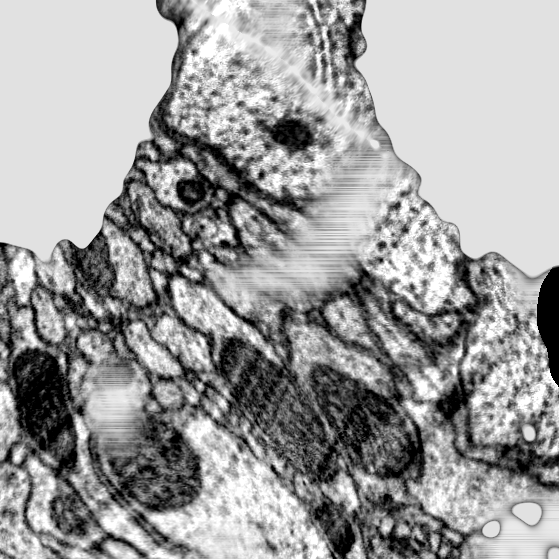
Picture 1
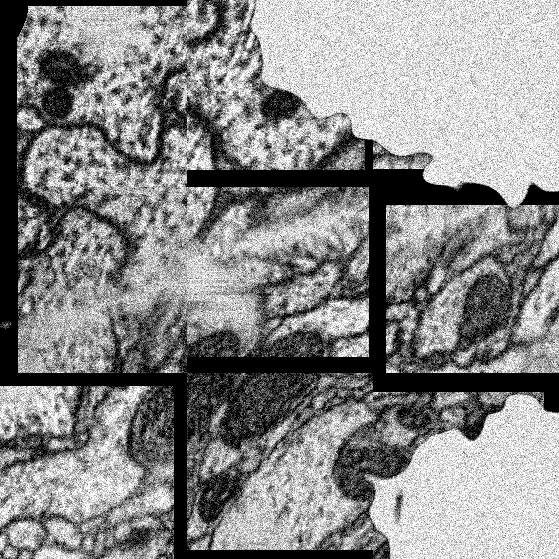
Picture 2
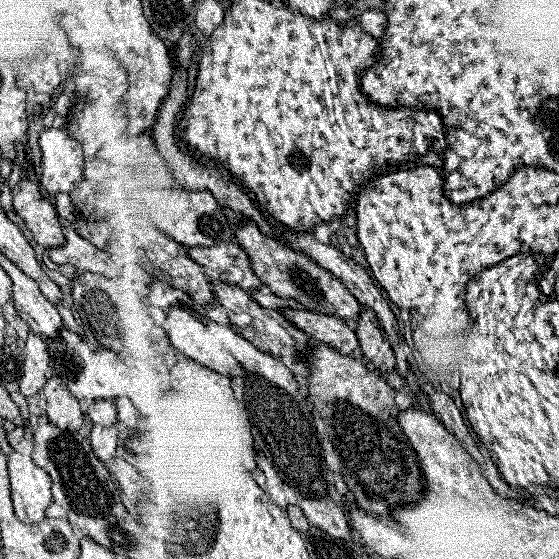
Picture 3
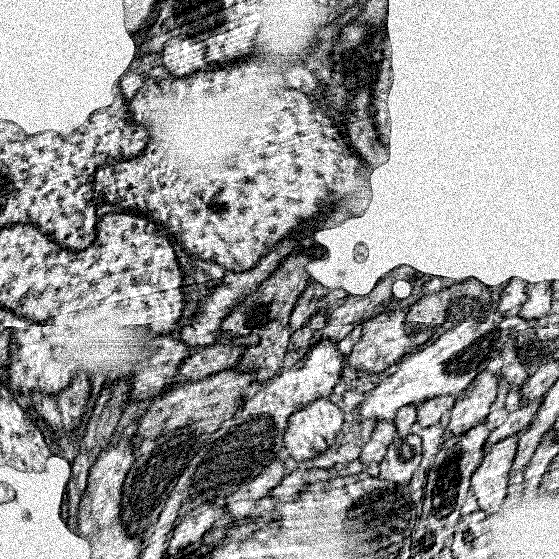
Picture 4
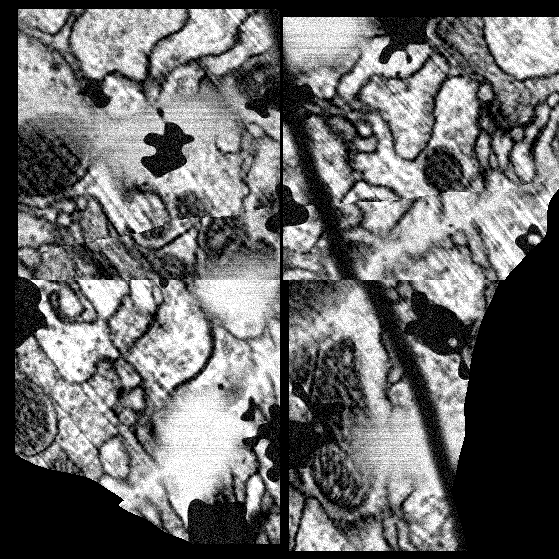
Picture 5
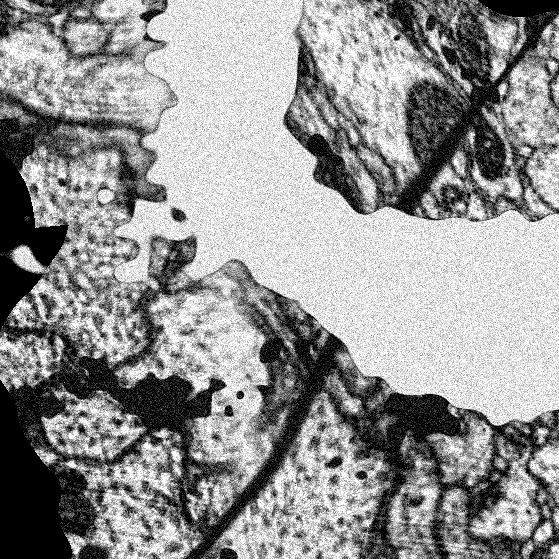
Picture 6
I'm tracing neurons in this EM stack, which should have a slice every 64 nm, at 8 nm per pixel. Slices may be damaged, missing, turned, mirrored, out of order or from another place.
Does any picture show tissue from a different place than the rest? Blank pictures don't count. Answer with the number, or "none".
5

